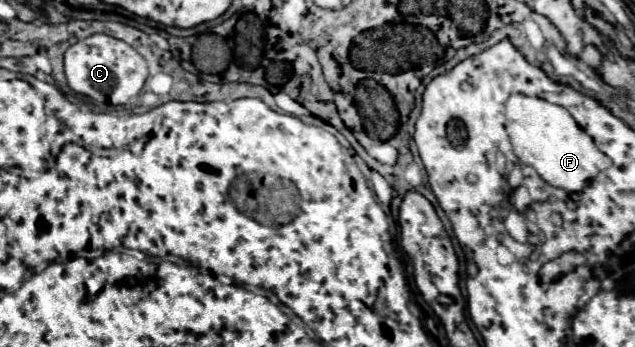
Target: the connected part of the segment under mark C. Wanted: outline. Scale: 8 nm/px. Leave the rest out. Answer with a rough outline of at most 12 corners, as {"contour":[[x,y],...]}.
{"contour":[[93,34],[67,48],[71,90],[123,106],[147,62],[127,42]]}

